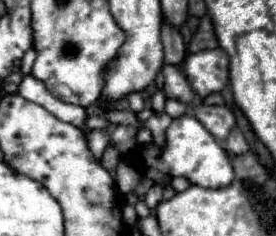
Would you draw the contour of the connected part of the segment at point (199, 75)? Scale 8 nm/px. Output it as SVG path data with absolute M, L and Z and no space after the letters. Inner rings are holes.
M220 47L190 53L184 61L184 73L200 97L222 91L228 81L228 55Z

